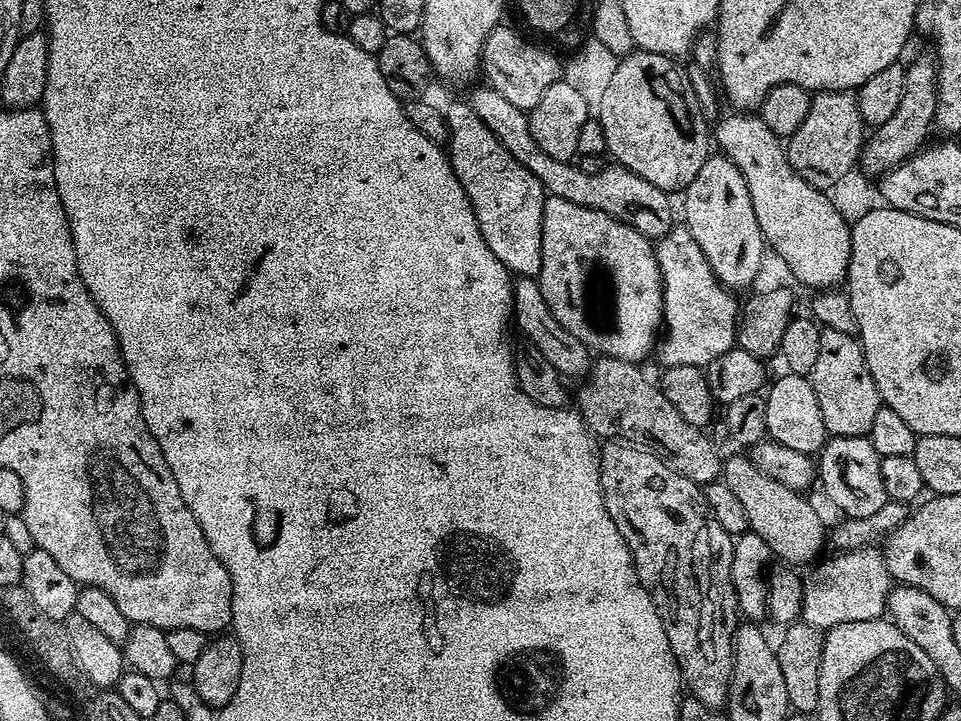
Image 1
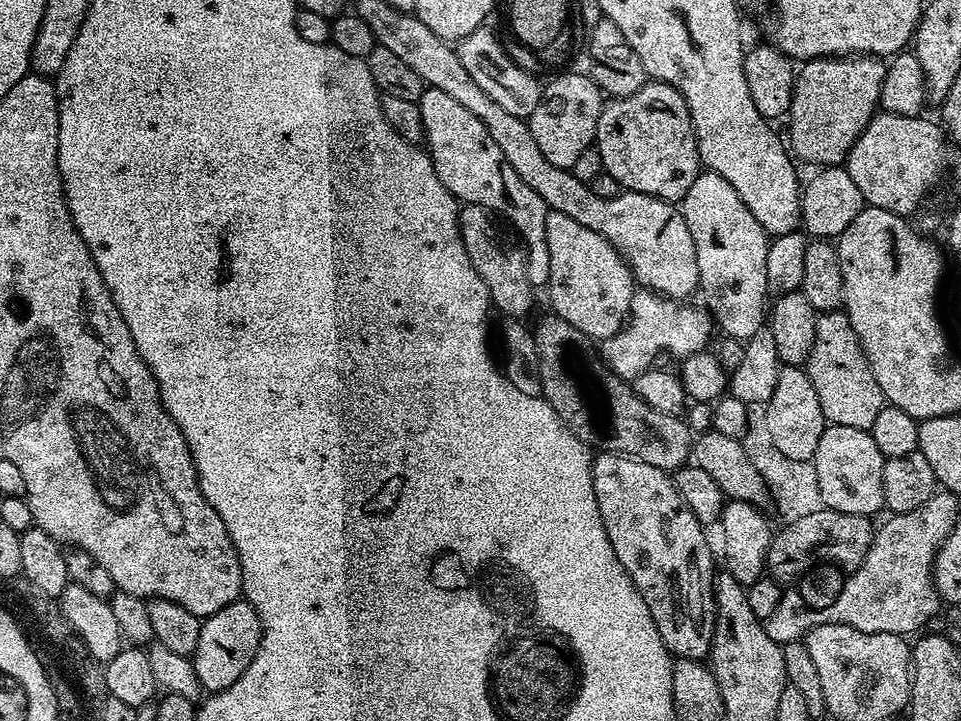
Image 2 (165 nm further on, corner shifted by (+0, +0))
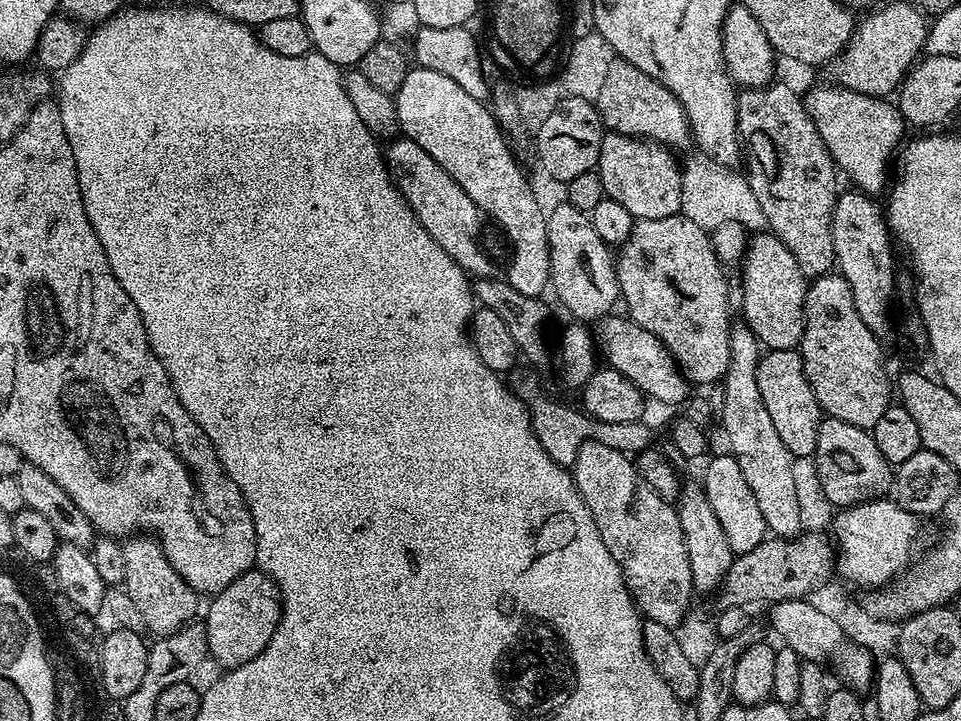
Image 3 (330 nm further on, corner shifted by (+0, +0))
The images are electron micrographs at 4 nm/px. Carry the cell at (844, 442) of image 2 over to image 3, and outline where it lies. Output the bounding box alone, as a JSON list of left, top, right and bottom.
[814,419,893,509]

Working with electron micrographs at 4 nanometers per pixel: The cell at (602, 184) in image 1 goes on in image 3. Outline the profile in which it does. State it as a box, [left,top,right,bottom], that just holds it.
[614,215,730,385]

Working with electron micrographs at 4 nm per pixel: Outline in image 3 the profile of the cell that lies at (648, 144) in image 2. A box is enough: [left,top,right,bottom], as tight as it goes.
[598,131,683,220]

